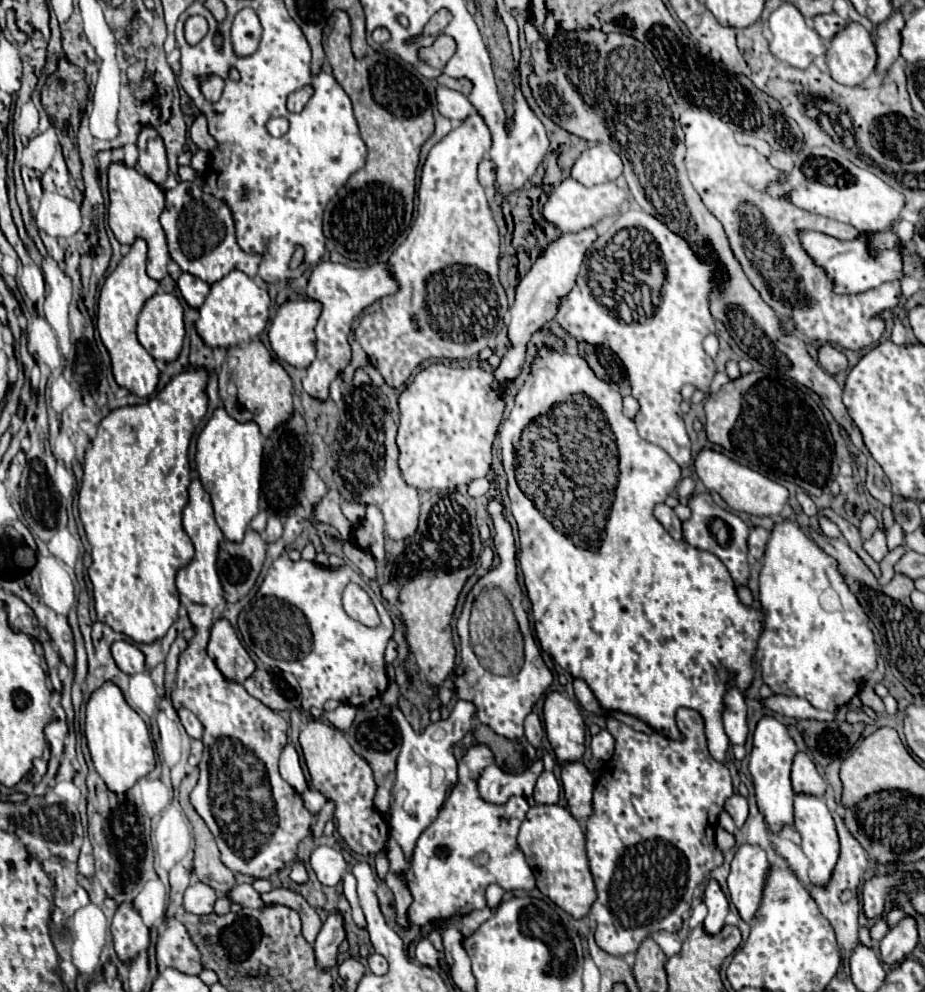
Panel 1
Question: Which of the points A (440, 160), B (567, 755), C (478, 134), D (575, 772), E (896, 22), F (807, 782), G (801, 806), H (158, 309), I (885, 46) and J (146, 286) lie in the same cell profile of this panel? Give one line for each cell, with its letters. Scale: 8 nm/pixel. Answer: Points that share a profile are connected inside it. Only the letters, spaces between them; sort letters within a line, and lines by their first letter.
A C
B
D
E I
F
G
H
J

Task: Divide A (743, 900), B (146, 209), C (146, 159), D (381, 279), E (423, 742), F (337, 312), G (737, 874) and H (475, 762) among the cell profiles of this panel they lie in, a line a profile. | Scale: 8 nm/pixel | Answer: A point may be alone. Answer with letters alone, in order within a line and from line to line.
A G
B
C
D F
E
H

